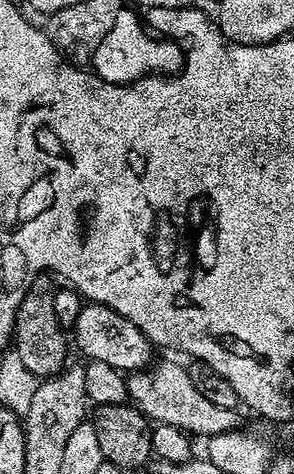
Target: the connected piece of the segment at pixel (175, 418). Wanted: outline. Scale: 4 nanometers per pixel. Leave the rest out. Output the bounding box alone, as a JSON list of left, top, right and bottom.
[125,361,239,434]

